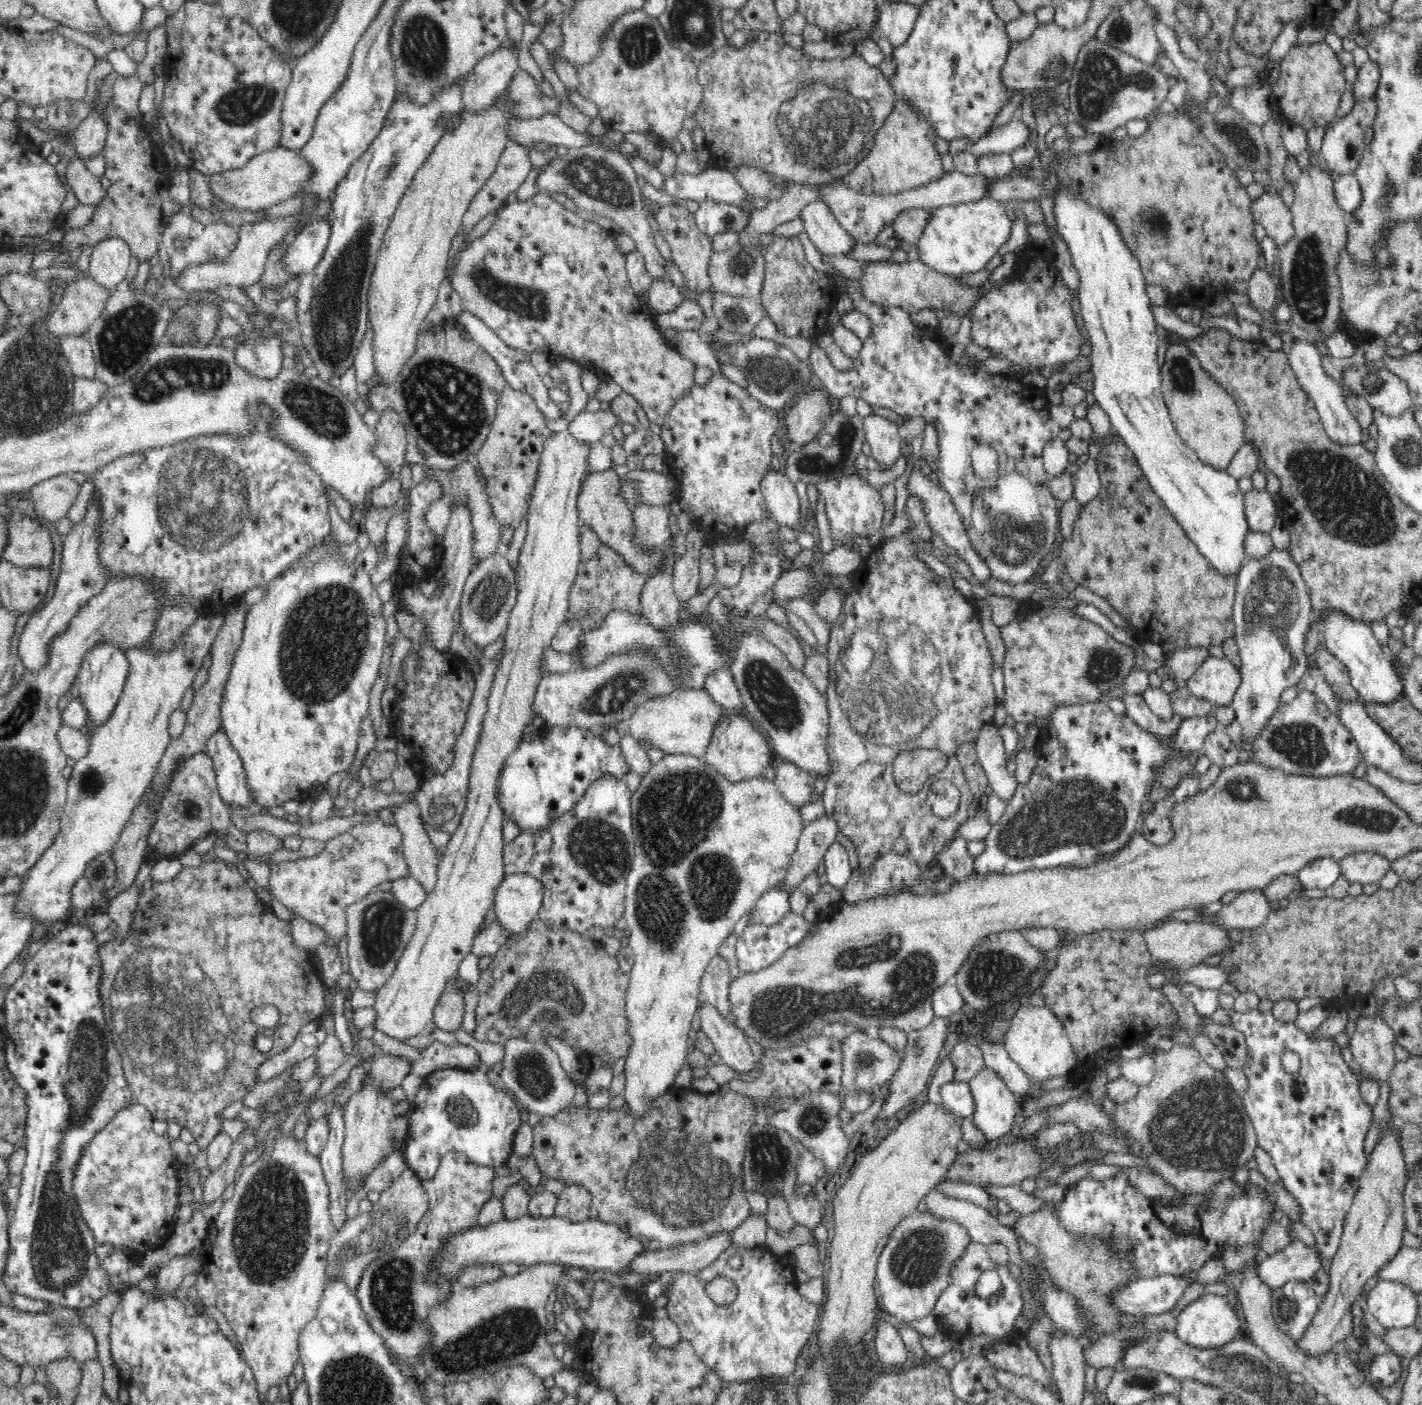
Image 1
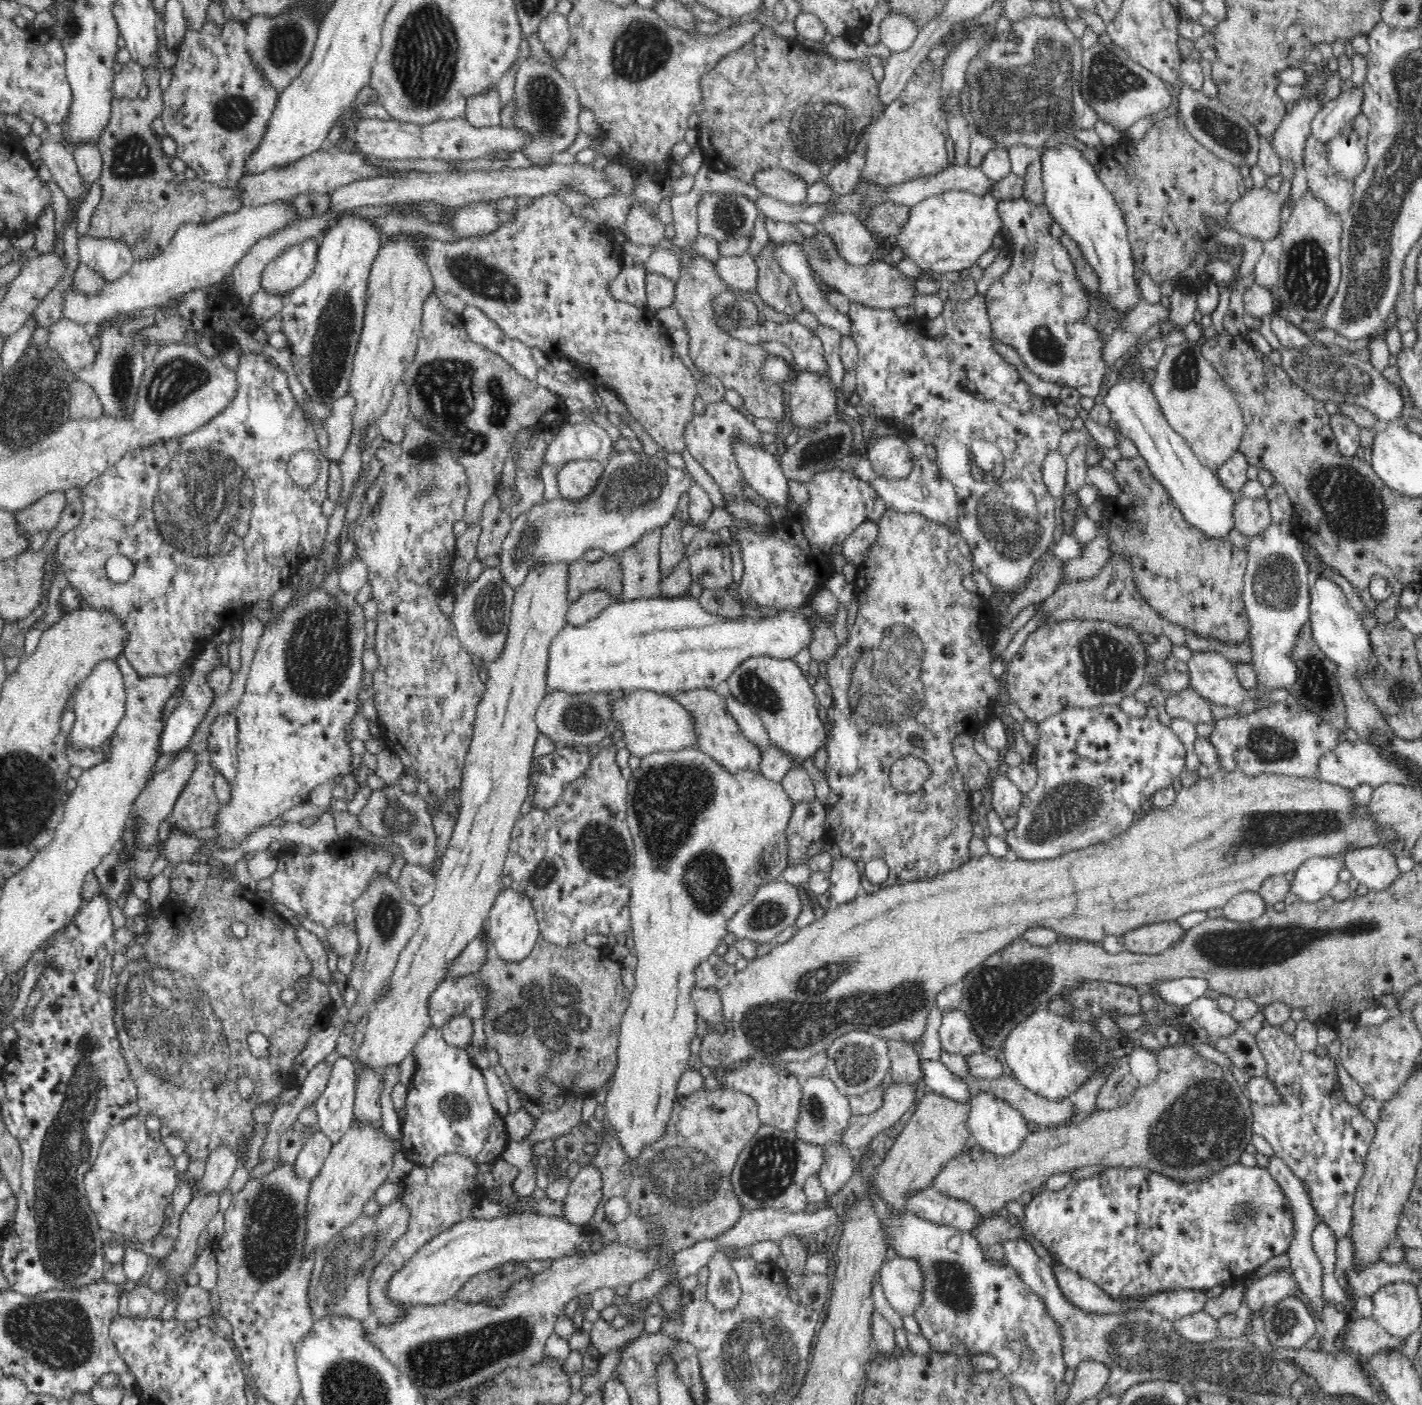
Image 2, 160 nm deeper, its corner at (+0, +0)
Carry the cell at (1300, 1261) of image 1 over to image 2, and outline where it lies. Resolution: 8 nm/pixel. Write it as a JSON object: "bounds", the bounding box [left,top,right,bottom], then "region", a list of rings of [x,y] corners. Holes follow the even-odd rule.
{"bounds":[1244,1273,1296,1314],"region":[[[1272,1273],[1247,1287],[1244,1300],[1250,1314],[1255,1314],[1292,1296],[1294,1292],[1296,1283],[1292,1279],[1292,1273]]]}

